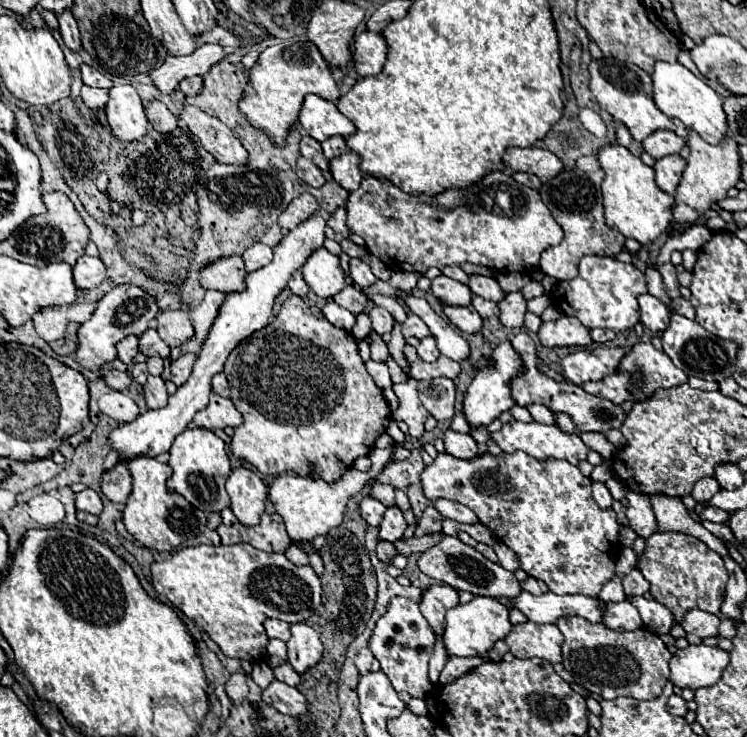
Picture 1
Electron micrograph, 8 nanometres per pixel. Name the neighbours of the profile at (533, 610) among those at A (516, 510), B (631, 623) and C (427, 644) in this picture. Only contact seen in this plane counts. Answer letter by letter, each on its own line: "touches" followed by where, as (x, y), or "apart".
A: touches (571, 594)
B: touches (603, 611)
C: apart

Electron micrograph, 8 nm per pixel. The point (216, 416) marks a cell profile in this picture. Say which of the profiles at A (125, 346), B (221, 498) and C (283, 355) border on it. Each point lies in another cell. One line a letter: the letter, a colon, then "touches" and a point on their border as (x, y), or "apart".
A: apart
B: touches (204, 428)
C: touches (239, 412)

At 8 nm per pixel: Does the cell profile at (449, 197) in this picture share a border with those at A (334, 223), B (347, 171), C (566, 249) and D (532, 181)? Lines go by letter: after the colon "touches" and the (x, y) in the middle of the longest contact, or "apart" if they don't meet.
A: touches (346, 219)
B: touches (359, 185)
C: touches (555, 220)
D: touches (521, 183)

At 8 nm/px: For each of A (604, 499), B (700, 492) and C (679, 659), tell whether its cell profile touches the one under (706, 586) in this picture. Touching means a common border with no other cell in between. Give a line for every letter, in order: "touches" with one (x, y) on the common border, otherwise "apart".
A: apart
B: apart
C: apart

